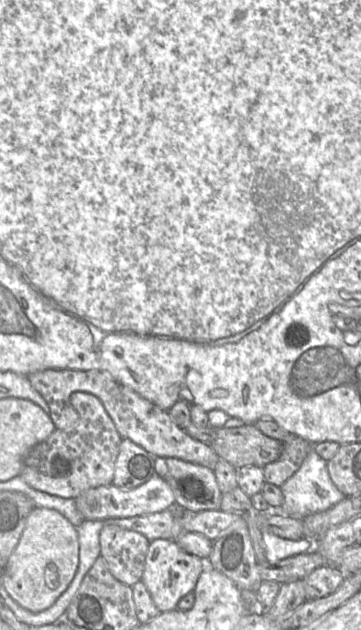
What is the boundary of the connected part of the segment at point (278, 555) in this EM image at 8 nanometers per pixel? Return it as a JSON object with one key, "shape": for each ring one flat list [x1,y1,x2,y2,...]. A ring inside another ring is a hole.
{"shape":[[262,532,262,540,268,563,276,563,285,558,312,553,315,550,315,542,310,539,289,540,269,532]]}

